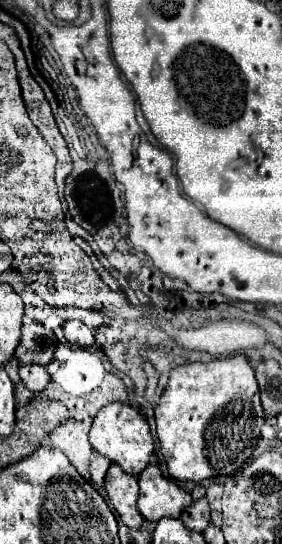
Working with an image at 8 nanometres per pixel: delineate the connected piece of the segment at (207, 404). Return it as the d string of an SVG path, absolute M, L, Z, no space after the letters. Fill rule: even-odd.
M232 355L214 359L210 363L180 365L170 373L168 385L154 405L156 435L160 451L164 455L168 473L178 481L202 481L218 475L234 475L252 457L252 451L260 439L260 427L266 421L260 405L260 391L254 377L254 369L244 355Z

